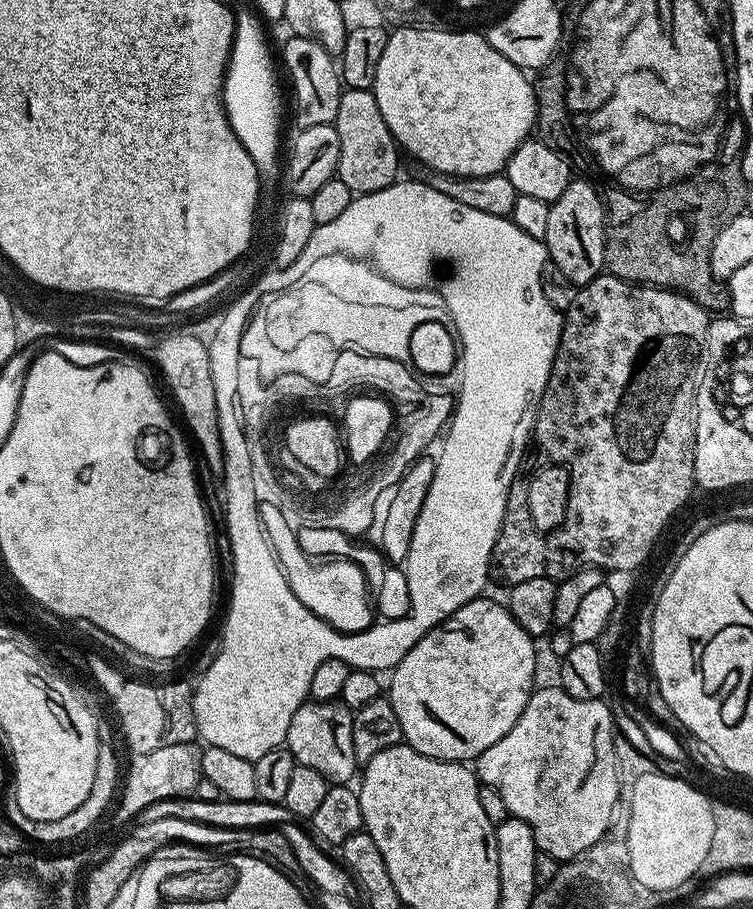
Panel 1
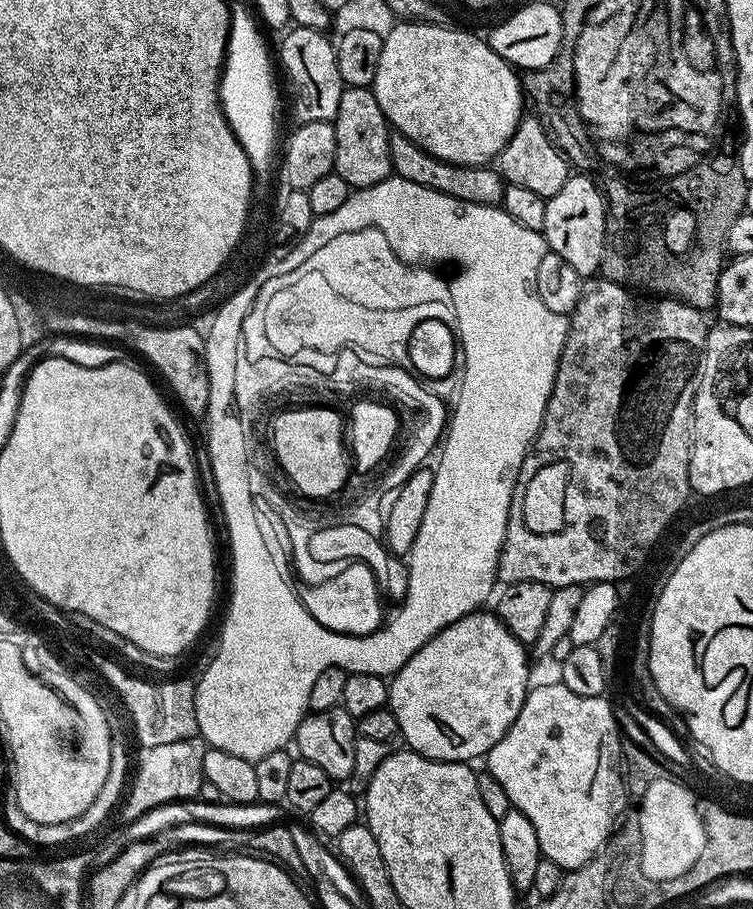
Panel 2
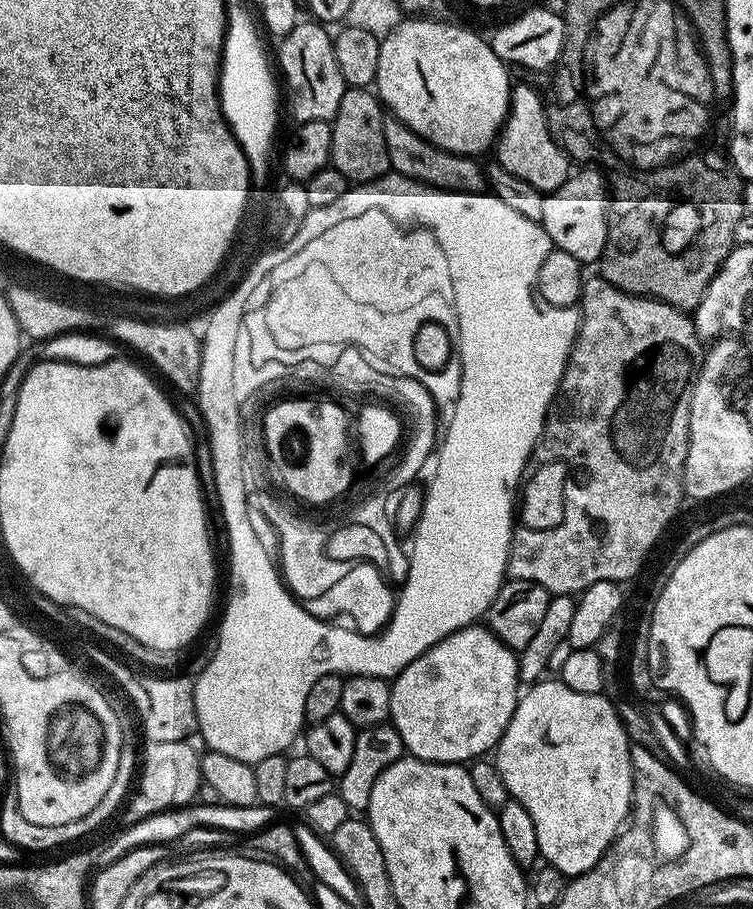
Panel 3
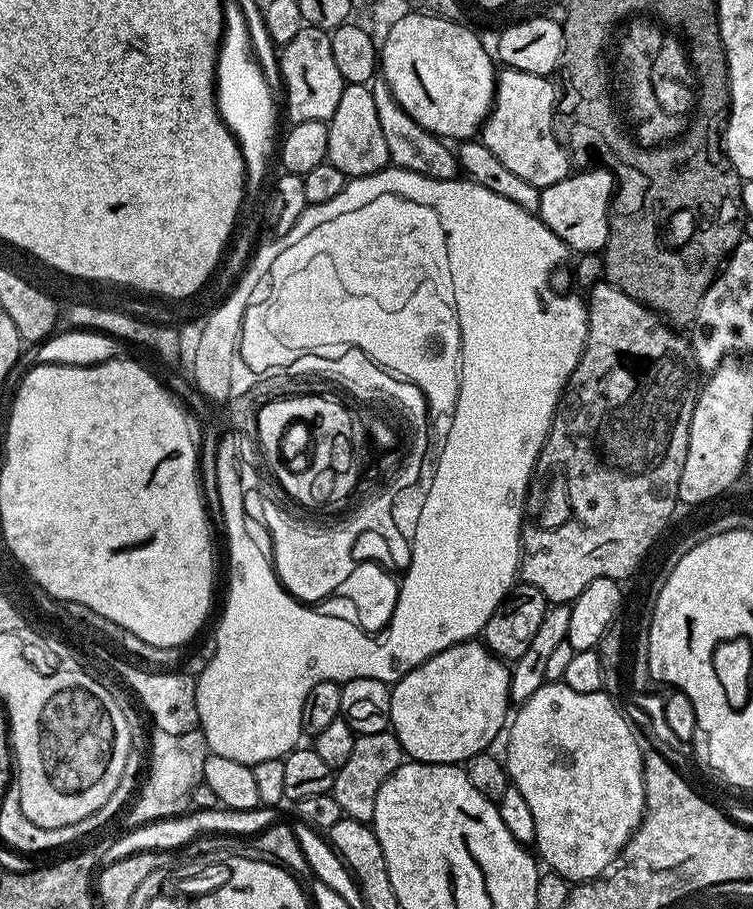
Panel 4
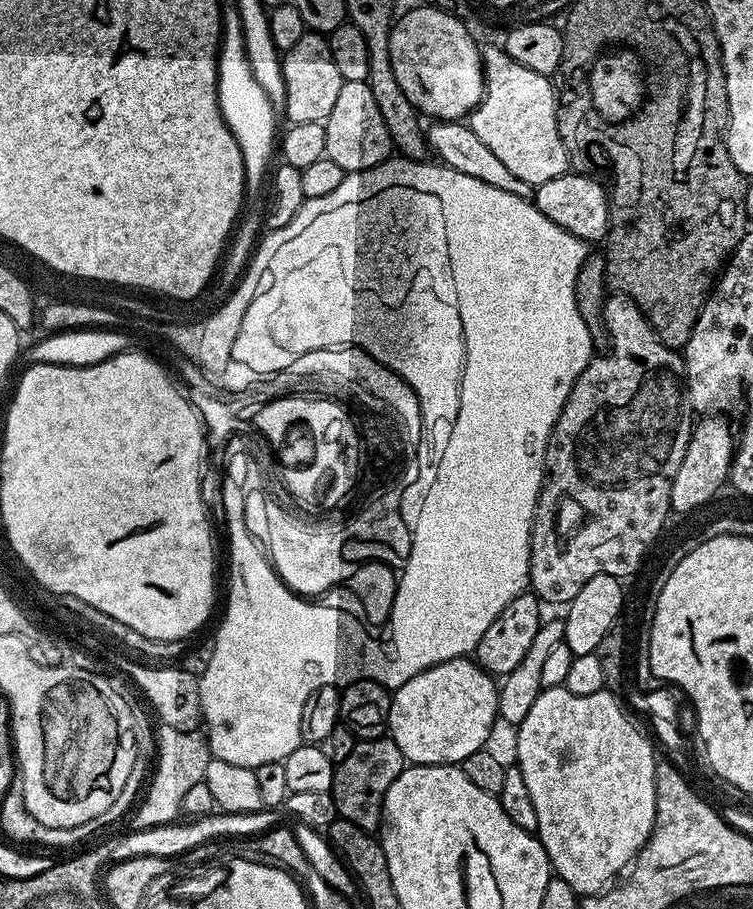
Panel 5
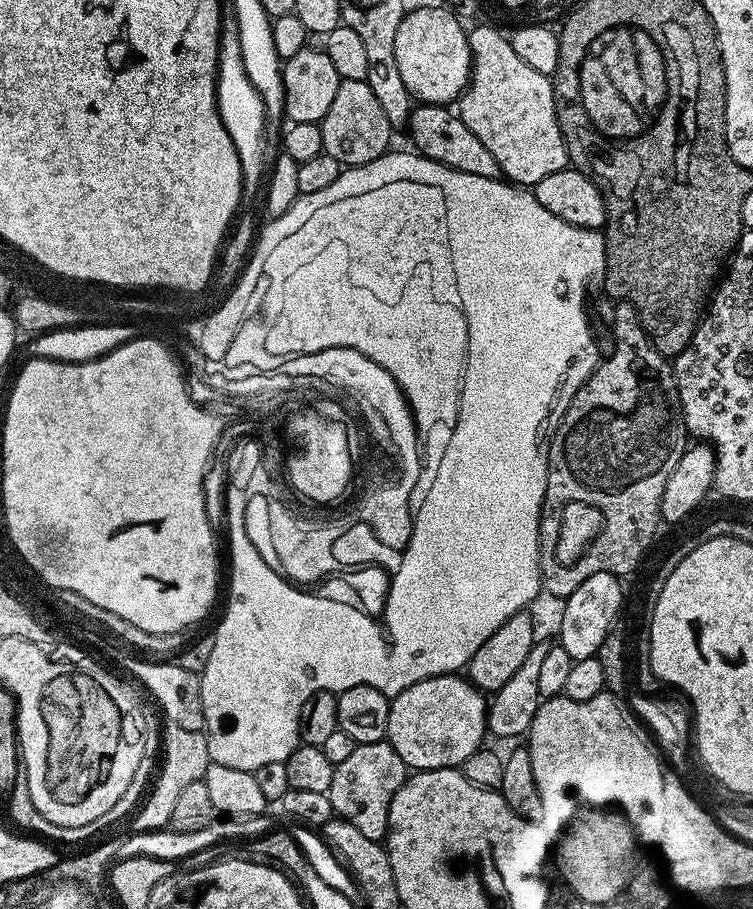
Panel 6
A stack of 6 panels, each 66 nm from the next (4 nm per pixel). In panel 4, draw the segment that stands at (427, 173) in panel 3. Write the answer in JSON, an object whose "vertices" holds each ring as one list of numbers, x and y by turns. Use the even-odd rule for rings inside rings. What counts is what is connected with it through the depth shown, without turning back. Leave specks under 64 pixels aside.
{"vertices":[[383,78,373,79,370,87,374,94,374,106,378,113,378,122,382,125,391,167,410,170,414,174,422,174,426,178,435,180,457,179,462,169,455,151,440,137,418,126,418,122,414,122,414,118,410,118,410,114,406,114,406,110,398,106,398,98,394,98,390,86]]}

